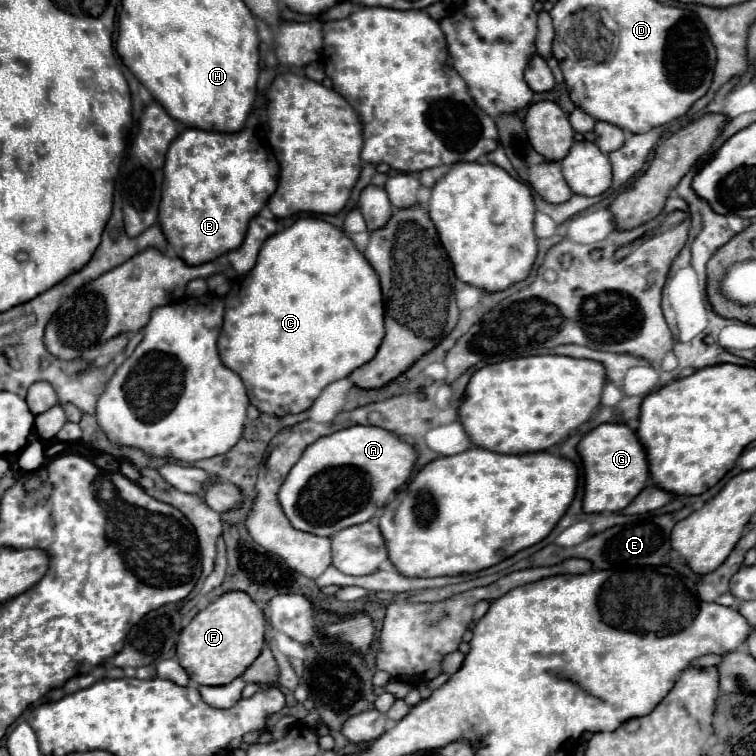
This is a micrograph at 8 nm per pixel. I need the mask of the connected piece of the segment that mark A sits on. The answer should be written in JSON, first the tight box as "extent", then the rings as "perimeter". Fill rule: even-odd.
{"extent":[280,426,418,536],"perimeter":[[[350,426],[316,440],[280,488],[280,504],[292,526],[316,536],[332,536],[342,528],[368,522],[410,476],[418,452],[412,444],[380,426]]]}

